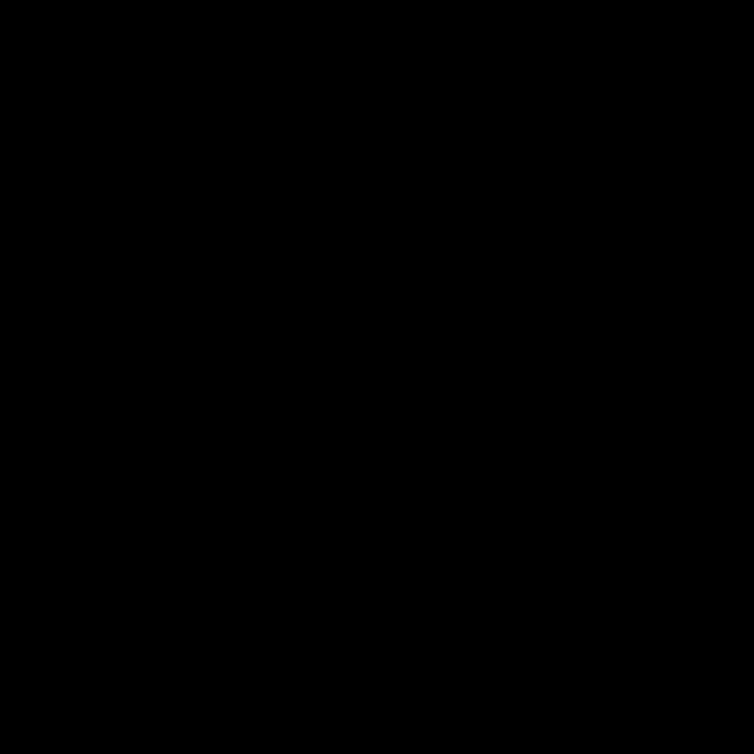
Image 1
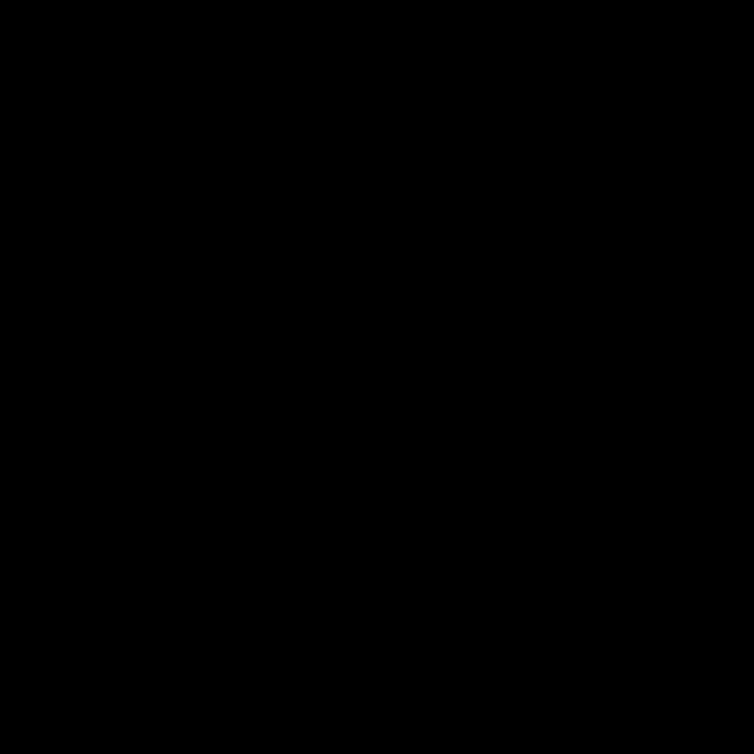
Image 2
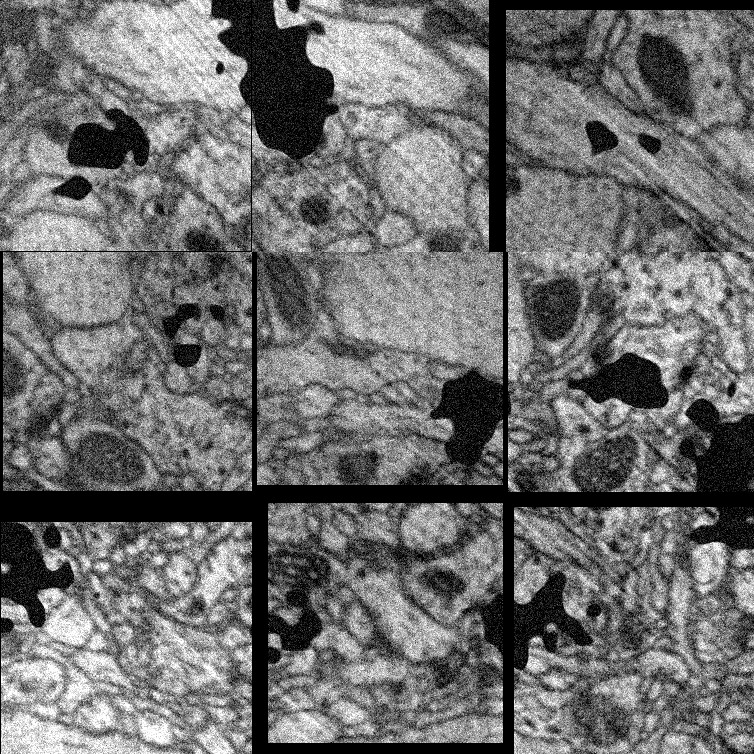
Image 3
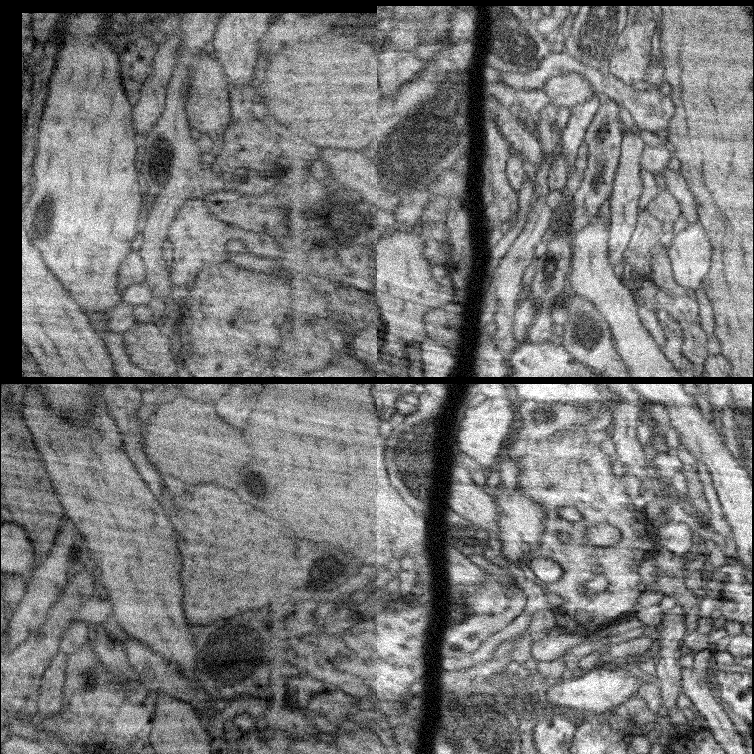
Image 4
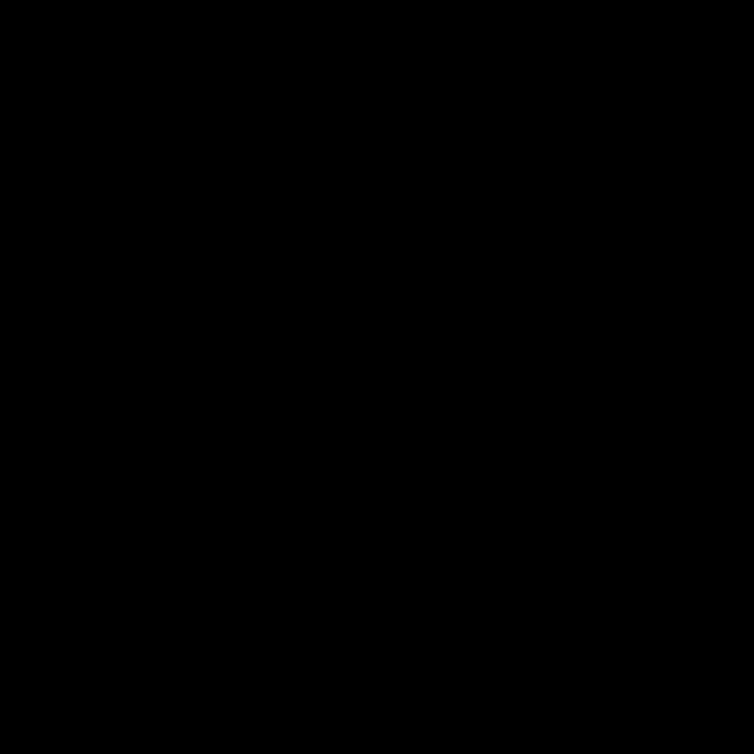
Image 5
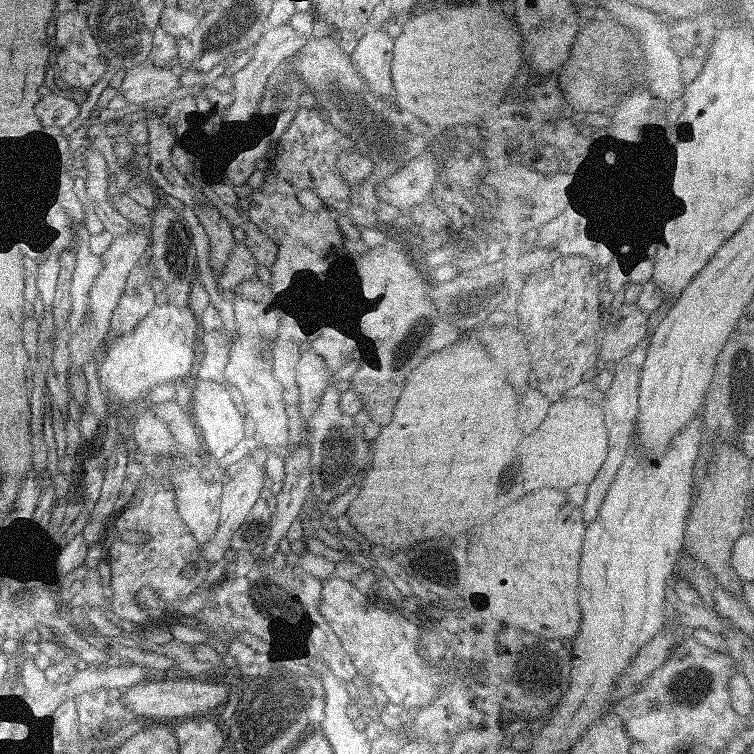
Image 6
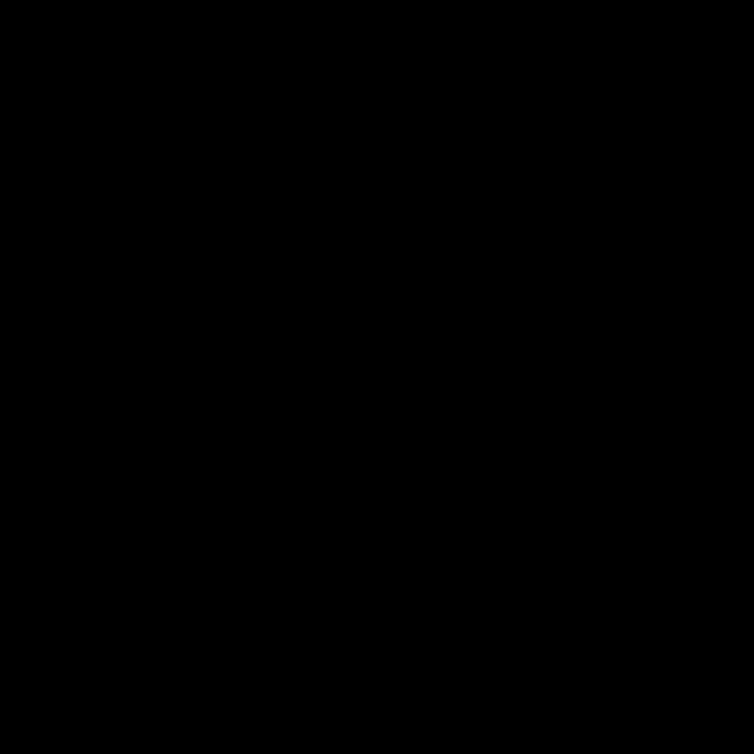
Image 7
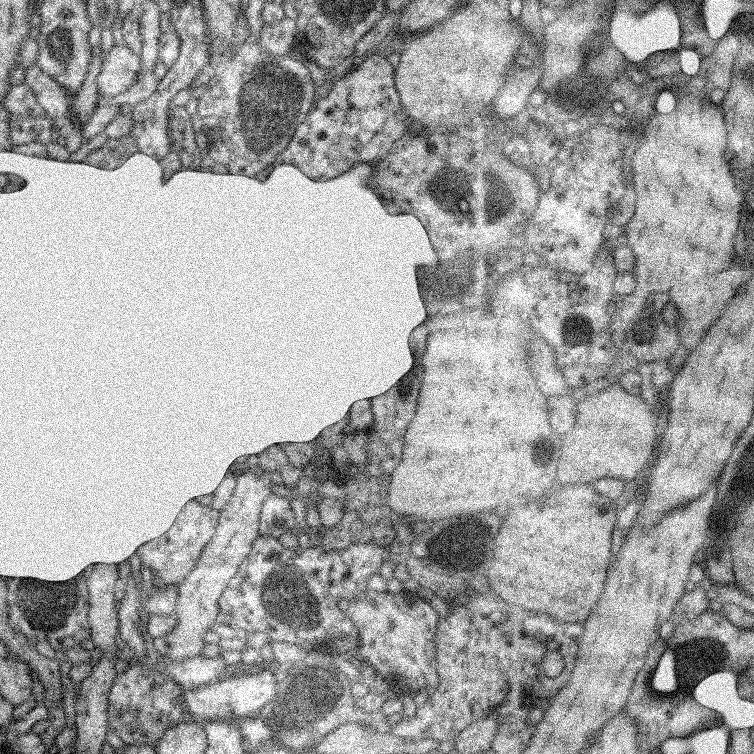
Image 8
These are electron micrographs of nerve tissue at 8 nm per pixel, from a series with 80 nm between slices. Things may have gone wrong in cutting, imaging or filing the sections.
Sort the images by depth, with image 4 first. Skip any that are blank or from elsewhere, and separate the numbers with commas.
4, 6, 3, 8

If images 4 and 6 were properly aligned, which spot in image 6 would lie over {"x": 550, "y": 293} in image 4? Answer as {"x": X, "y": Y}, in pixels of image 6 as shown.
{"x": 173, "y": 250}

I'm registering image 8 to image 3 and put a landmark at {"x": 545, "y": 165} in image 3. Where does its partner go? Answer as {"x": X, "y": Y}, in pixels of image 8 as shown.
{"x": 616, "y": 541}

